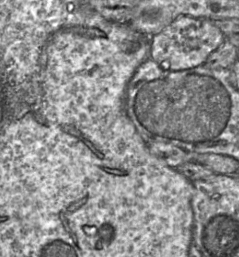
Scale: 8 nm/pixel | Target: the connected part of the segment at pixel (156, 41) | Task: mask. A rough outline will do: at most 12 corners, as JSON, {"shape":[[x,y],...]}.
{"shape":[[179,16],[150,37],[165,70],[205,63],[223,42],[209,19]]}

